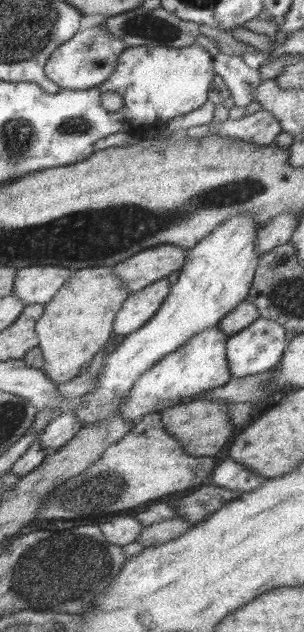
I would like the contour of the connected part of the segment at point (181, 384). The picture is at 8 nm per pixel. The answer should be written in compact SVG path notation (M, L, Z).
M216 324L212 329L192 336L182 347L160 358L134 381L132 389L125 396L125 403L118 406L122 418L135 425L147 414L158 413L160 409L166 409L179 400L195 398L204 391L226 384L232 379L226 362L226 340L228 337L220 332Z

